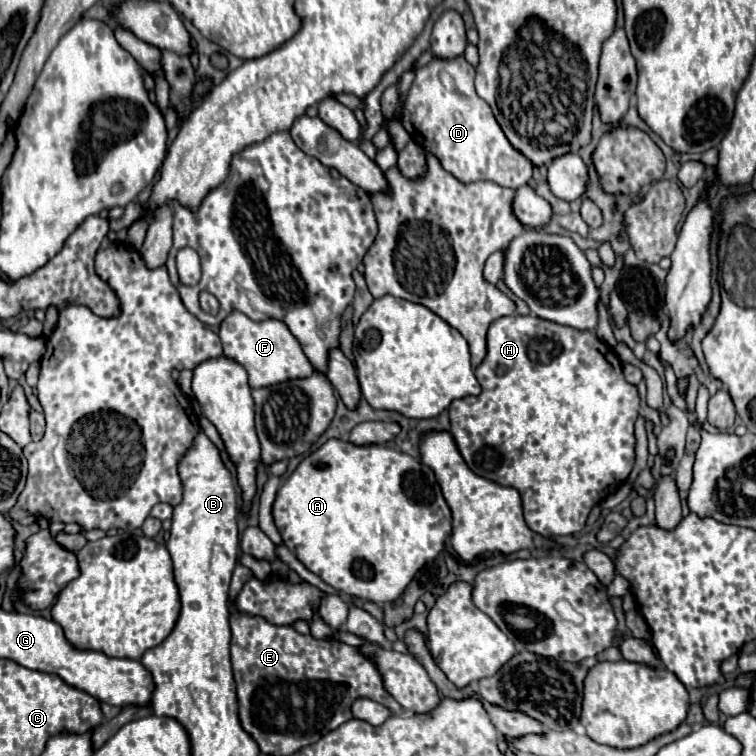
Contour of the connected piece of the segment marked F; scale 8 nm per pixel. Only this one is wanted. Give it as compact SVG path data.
M232 311L220 325L218 335L224 345L224 355L228 359L234 359L246 369L252 389L278 385L278 383L292 381L292 379L304 379L314 373L310 361L302 353L300 343L296 341L296 337L288 331L288 327L282 321L268 319L268 321L256 323L248 319L244 313Z

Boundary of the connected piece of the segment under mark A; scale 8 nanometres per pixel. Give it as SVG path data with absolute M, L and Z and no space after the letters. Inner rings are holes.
M328 439L298 465L280 487L272 513L284 545L308 571L336 591L376 605L396 601L414 575L444 551L446 539L452 535L452 513L430 467L398 449L382 445L358 447L340 439Z

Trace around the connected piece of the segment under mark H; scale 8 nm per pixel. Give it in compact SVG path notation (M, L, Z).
M508 315L500 317L490 325L488 331L488 353L486 359L480 363L476 369L476 379L482 385L482 393L478 397L464 397L460 401L452 401L450 405L450 423L452 423L452 437L458 445L460 455L464 457L466 465L480 477L486 477L494 483L508 485L518 489L522 497L522 507L524 507L524 519L528 527L544 537L556 537L556 535L572 535L578 533L586 525L586 517L594 505L598 505L608 493L618 489L626 477L630 475L634 467L634 449L636 449L636 437L634 437L634 421L638 419L638 409L640 409L640 397L638 389L630 383L626 383L622 375L622 363L616 357L614 349L602 343L594 333L580 333L576 329L568 329L544 319L538 319L534 315Z

